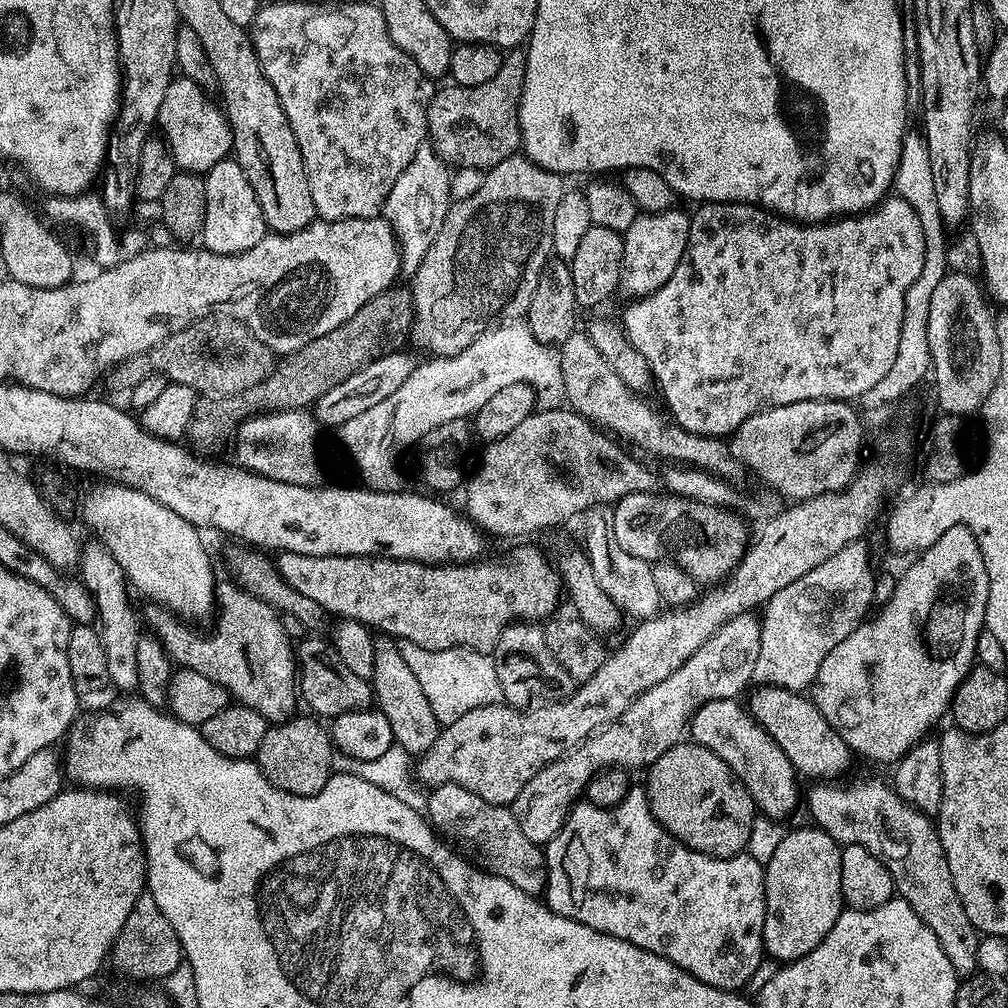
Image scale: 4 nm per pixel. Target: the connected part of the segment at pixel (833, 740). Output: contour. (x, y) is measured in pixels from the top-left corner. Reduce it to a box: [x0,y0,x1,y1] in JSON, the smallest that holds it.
[746,687,854,782]

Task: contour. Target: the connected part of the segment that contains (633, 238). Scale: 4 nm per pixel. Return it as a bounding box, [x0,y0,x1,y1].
[618,206,689,298]

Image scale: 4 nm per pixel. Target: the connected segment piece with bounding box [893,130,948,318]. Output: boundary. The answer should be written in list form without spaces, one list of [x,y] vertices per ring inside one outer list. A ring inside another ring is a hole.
[[[910,130],[904,135],[902,154],[899,155],[893,189],[904,201],[909,202],[922,225],[924,240],[922,273],[907,291],[904,312],[910,318],[916,314],[924,316],[929,309],[930,296],[936,285],[948,273],[946,258],[948,237],[946,238],[944,234],[946,225],[941,218],[941,212],[938,210],[938,200],[935,197],[934,174],[931,173],[929,147],[926,146],[925,138],[921,131]]]

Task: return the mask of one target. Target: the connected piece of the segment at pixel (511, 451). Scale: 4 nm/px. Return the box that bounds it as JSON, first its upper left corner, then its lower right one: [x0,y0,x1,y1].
[466,406,658,537]

